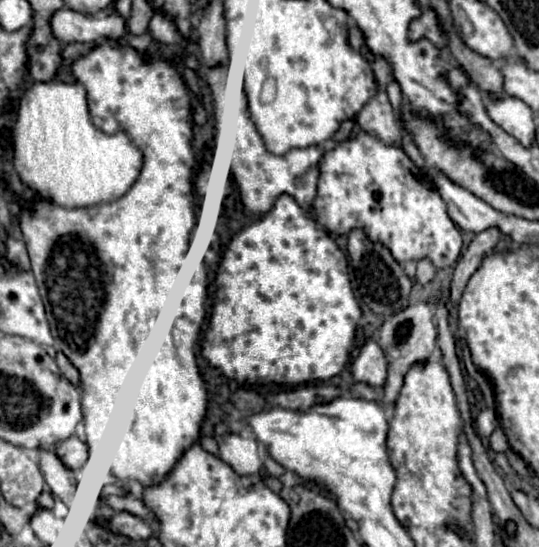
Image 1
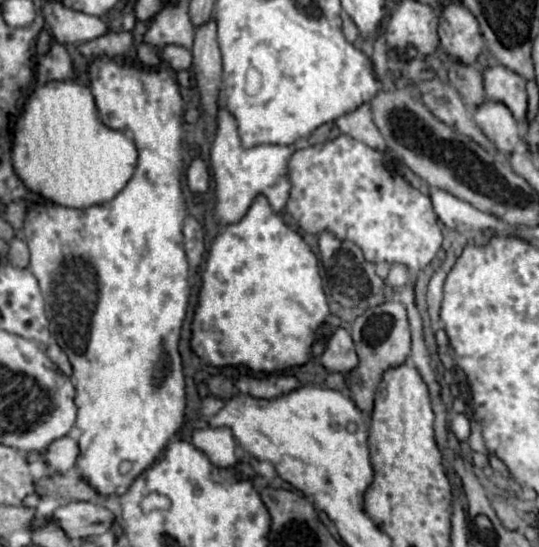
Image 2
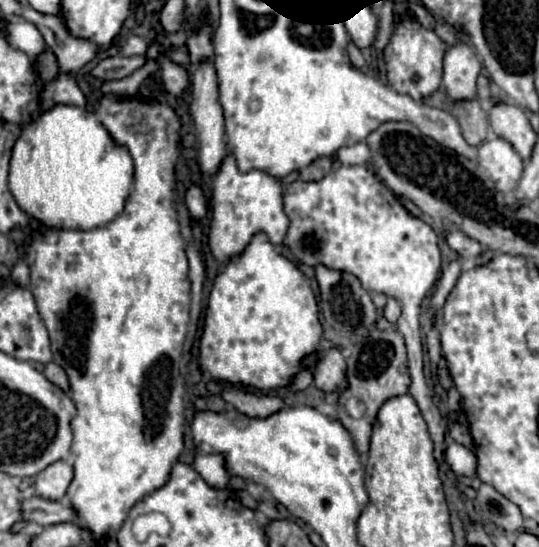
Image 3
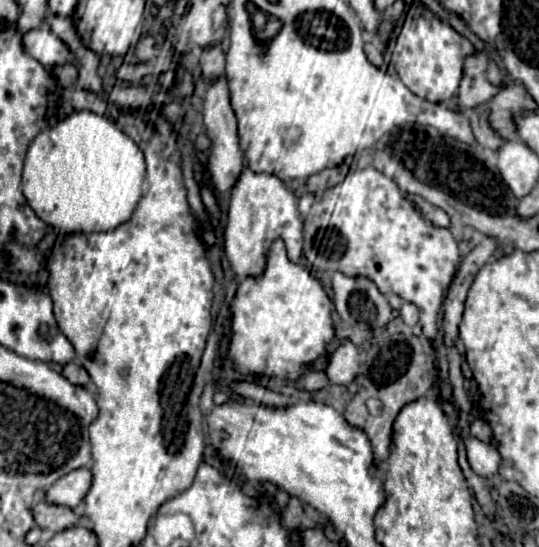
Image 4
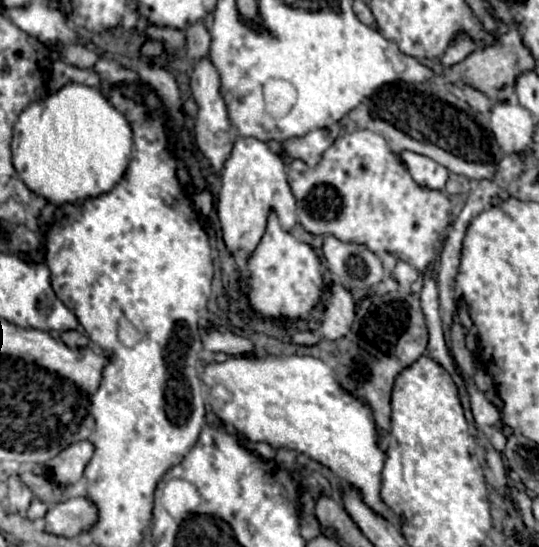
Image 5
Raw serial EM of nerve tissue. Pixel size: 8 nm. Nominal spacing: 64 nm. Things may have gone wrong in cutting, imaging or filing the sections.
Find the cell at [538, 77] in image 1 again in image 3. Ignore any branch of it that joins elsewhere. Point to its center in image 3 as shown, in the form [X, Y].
[510, 122]

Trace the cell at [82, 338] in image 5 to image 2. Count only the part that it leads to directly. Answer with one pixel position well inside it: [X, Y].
[55, 353]

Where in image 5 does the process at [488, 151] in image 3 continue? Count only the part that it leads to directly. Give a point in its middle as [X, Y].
[514, 127]

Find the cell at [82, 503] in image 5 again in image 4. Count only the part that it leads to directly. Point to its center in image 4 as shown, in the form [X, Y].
[78, 546]

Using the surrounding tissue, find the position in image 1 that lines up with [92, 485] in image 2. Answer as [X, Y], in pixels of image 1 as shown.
[120, 494]

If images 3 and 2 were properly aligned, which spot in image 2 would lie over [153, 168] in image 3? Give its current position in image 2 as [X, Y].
[152, 145]

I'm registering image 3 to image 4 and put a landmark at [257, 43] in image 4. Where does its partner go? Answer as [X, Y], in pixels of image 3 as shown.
[242, 42]

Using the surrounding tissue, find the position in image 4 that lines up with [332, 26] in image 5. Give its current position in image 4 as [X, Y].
[345, 68]

